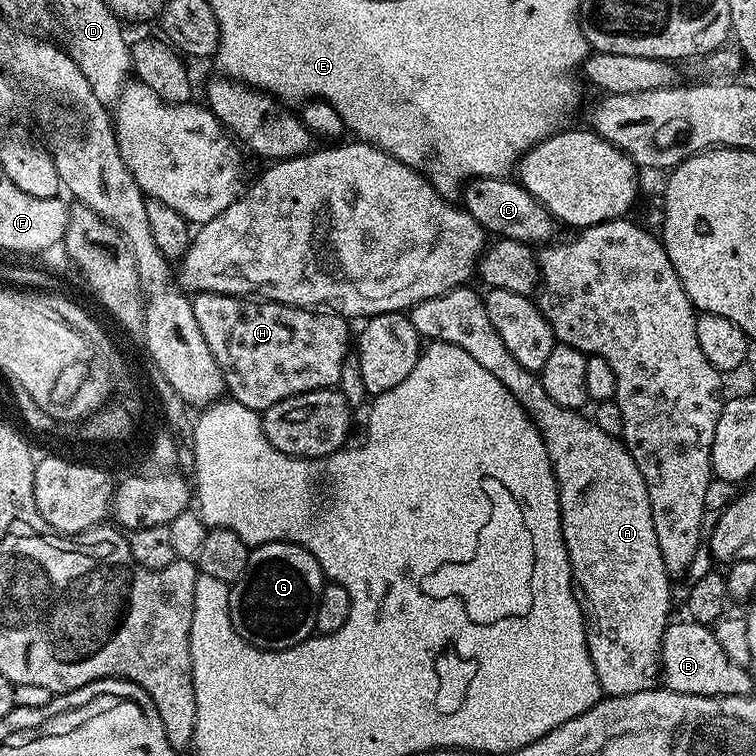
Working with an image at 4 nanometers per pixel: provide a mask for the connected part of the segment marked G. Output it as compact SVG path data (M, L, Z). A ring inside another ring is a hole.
M285 540L255 545L248 553L245 570L230 588L230 618L234 622L234 630L248 643L265 650L292 648L295 644L301 644L316 632L316 598L325 583L325 574L314 554L302 546Z

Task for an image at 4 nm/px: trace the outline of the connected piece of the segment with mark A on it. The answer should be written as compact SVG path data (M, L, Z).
M472 286L452 288L445 296L435 296L429 300L424 300L412 307L410 315L414 330L419 332L421 337L427 338L429 341L445 340L456 346L462 346L462 350L466 350L466 354L470 354L470 358L474 358L474 362L478 362L485 370L490 370L494 374L494 378L498 378L498 382L502 382L502 386L506 386L506 390L510 390L510 394L514 394L516 401L524 408L524 413L534 421L536 428L540 431L540 435L544 437L544 445L552 463L552 473L556 475L556 487L560 490L560 529L562 530L564 545L568 551L568 561L572 567L572 583L582 597L582 611L586 617L586 631L588 634L588 649L590 650L590 658L594 662L594 670L596 672L616 672L616 668L622 666L620 664L620 648L616 650L616 644L618 644L616 642L616 636L620 636L616 632L616 630L620 630L620 624L616 624L616 620L622 620L622 622L624 620L630 620L628 626L626 624L622 626L624 630L628 628L628 644L630 644L628 646L630 648L630 656L628 658L632 658L632 640L642 640L642 642L646 640L650 644L650 646L646 646L648 652L642 652L642 654L646 654L648 660L654 662L654 658L661 658L660 651L664 646L664 632L668 629L670 623L670 617L668 617L668 603L672 600L671 594L668 593L670 577L667 570L664 569L662 550L658 550L658 534L654 534L654 518L650 514L650 494L648 493L648 487L638 470L638 466L634 462L634 458L629 454L628 449L624 447L623 443L617 437L606 434L606 430L599 428L583 411L567 408L566 406L558 406L558 402L554 402L554 398L550 398L550 394L546 394L539 375L526 370L526 366L522 366L522 362L518 362L518 358L514 358L514 354L510 354L510 350L506 350L506 342L502 342L502 338L498 338L498 330L494 330L494 322L490 322L490 318L486 314L484 296L481 293L476 293L472 289Z

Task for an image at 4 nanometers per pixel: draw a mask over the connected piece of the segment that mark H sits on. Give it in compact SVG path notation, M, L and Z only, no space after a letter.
M198 292L191 297L194 322L202 330L210 354L224 372L227 395L250 410L263 413L291 396L313 392L319 388L336 388L343 360L349 354L348 324L345 317L331 310L296 308L292 304L276 304L263 298L223 296L217 292Z

